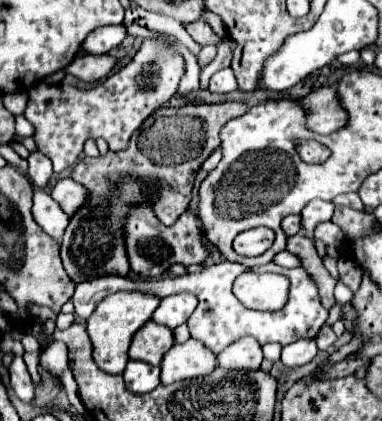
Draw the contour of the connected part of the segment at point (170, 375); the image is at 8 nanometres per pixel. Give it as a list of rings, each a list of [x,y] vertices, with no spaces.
[[[188,339],[186,343],[174,343],[160,367],[160,383],[170,385],[174,381],[208,375],[216,367],[216,357],[200,341]]]

